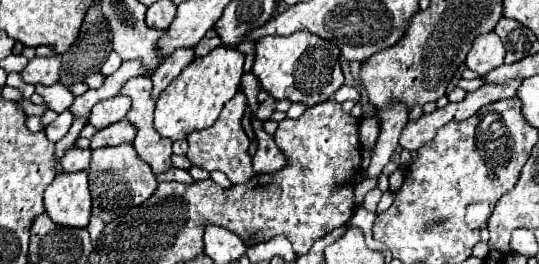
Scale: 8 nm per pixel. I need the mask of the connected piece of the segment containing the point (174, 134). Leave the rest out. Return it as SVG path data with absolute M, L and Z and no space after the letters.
M218 46L210 54L192 60L180 72L180 76L174 78L166 90L162 90L156 102L154 128L170 140L184 140L192 130L212 126L218 120L224 104L238 92L242 74L244 74L244 54L234 48Z

